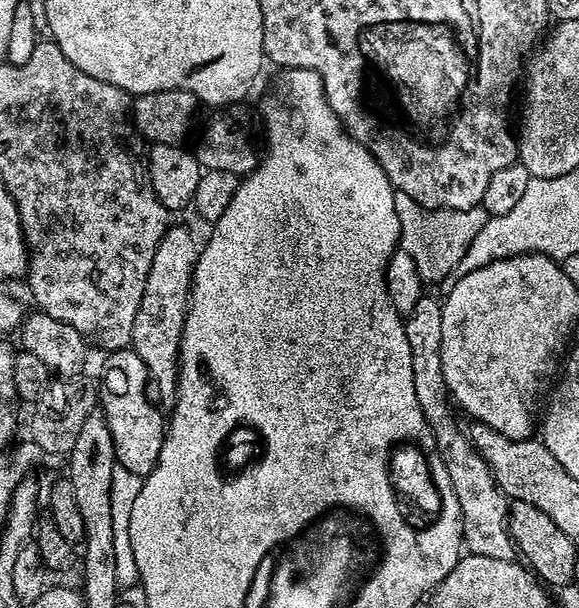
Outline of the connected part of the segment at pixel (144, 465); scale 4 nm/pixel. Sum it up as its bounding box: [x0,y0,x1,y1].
[100,348,166,476]

